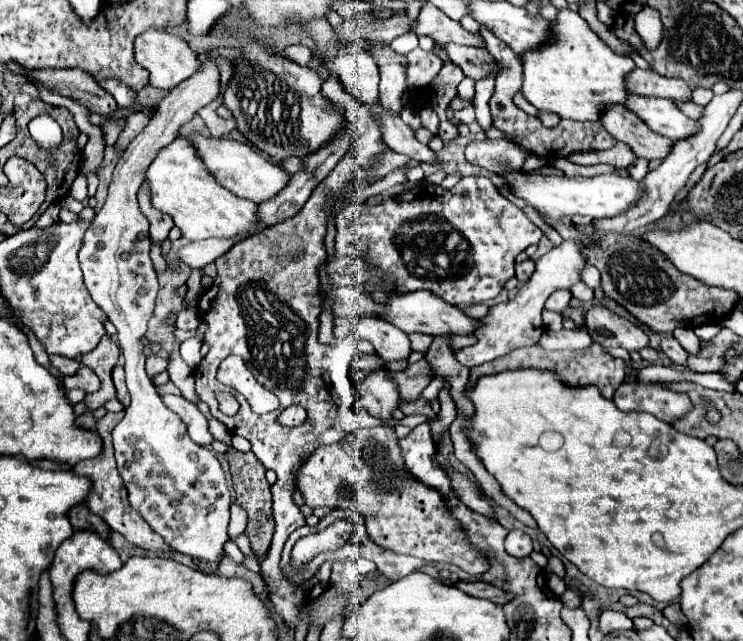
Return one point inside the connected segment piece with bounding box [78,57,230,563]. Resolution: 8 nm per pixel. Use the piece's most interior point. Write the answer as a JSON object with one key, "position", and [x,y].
{"position":[178,486]}

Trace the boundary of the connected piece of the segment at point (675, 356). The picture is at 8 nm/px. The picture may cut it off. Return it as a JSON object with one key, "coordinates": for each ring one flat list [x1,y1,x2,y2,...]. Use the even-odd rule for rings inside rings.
{"coordinates":[[666,337,666,339,660,343,660,349,662,349,662,353,666,353,674,363,686,365,688,353,682,349,682,345,680,345,674,337]]}

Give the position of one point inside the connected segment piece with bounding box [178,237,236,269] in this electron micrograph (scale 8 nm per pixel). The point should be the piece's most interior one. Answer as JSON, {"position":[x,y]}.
{"position":[198,254]}

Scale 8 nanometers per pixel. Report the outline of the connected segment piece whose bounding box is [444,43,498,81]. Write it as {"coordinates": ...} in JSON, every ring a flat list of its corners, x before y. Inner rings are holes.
{"coordinates":[[444,45,448,57,452,59,454,65,458,65,464,75,472,77,474,81,482,79,488,73,498,73,498,65,492,59,492,55,486,49,478,47,466,47,466,45]]}

